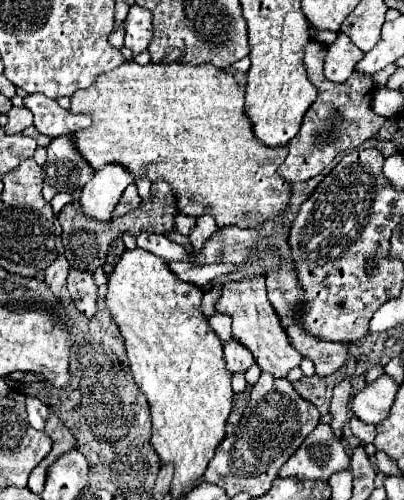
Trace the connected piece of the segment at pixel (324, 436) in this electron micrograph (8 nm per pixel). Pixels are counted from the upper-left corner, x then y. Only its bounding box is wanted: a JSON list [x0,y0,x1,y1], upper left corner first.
[279,424,349,480]

